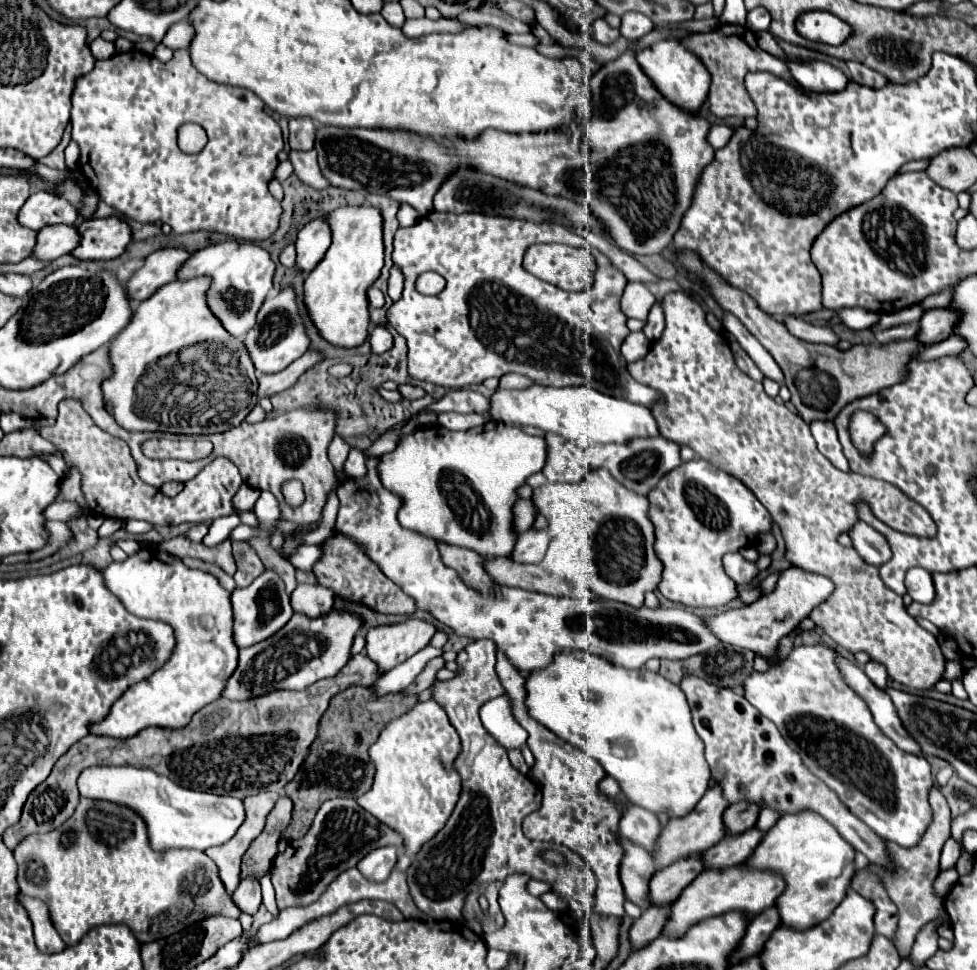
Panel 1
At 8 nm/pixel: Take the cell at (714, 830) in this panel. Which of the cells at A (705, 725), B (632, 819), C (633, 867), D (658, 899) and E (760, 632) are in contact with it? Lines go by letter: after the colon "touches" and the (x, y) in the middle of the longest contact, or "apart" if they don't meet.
A: touches (721, 793)
B: touches (655, 840)
C: touches (653, 861)
D: touches (677, 861)
E: apart

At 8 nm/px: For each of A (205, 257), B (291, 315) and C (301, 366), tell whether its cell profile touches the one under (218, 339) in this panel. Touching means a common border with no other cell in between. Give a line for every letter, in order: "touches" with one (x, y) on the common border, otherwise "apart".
A: touches (208, 305)
B: touches (249, 356)
C: touches (257, 387)

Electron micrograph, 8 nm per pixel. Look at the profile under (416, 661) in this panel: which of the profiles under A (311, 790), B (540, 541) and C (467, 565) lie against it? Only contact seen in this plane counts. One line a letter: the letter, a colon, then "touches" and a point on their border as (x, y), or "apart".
A: touches (381, 695)
B: apart
C: apart

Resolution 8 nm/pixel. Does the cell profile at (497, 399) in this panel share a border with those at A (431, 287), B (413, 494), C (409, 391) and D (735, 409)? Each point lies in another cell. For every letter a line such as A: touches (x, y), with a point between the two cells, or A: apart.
A: apart
B: touches (475, 427)
C: apart
D: touches (655, 420)

